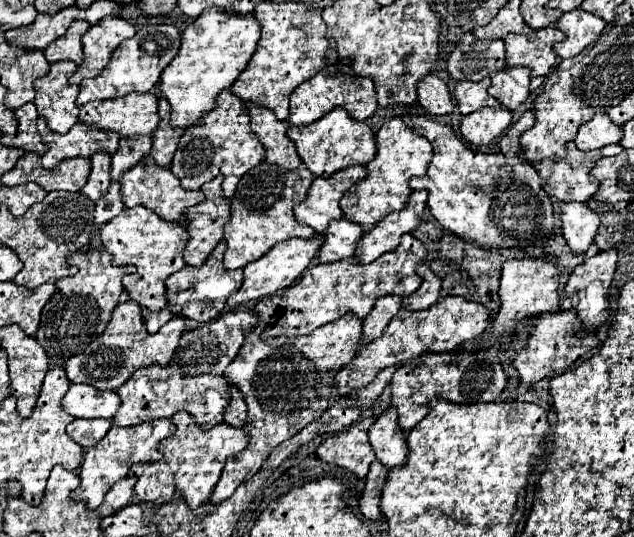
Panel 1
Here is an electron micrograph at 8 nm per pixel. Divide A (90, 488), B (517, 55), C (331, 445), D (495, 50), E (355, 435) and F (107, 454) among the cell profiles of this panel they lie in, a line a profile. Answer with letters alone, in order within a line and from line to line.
A F
B
C E
D

